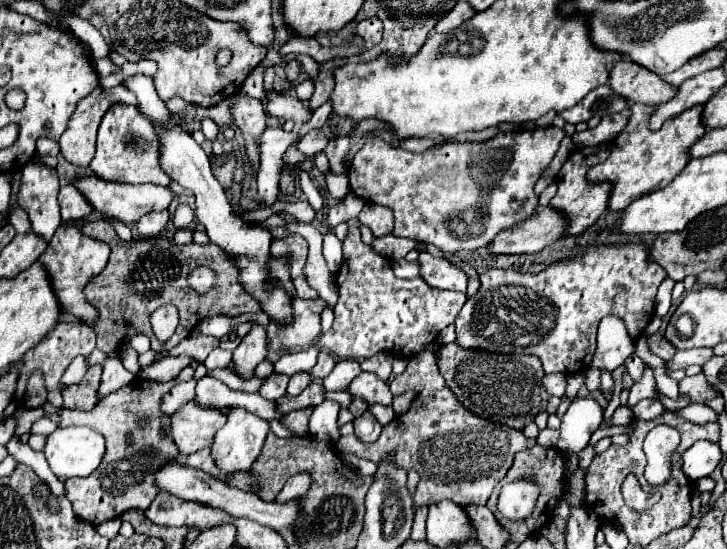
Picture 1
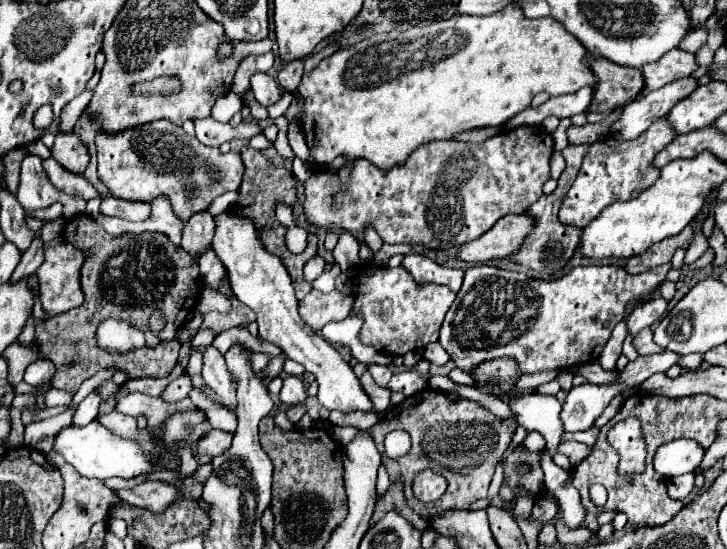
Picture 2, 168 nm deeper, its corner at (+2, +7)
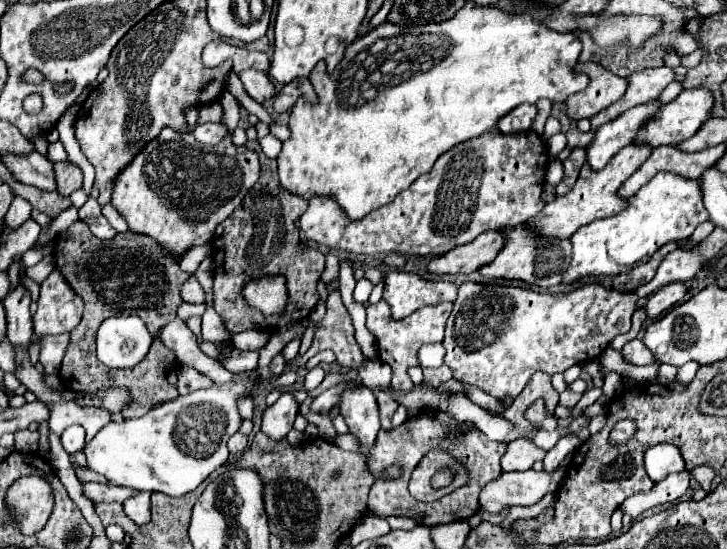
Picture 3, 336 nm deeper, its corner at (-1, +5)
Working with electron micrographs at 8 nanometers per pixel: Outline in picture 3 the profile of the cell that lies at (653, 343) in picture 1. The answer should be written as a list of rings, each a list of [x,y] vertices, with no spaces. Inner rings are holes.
[[[632,339],[630,343],[626,343],[624,349],[622,349],[624,359],[626,359],[628,363],[632,363],[632,365],[650,365],[650,363],[654,363],[654,355],[648,353],[646,345],[644,345],[644,353],[640,353],[640,351],[642,351],[640,345],[644,345],[642,339]]]

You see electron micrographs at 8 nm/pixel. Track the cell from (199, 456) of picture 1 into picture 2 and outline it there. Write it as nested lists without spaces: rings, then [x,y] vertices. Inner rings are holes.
[[[211,429],[209,435],[203,439],[203,443],[199,443],[199,451],[215,457],[215,455],[225,453],[231,447],[231,441],[233,441],[233,433]]]

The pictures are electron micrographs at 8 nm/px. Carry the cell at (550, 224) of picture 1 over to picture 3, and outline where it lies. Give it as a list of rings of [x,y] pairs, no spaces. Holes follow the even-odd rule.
[[[486,231],[472,243],[454,247],[442,257],[432,259],[428,269],[432,273],[464,273],[464,275],[478,271],[482,265],[494,261],[494,257],[502,251],[504,241],[506,237],[502,231]]]

